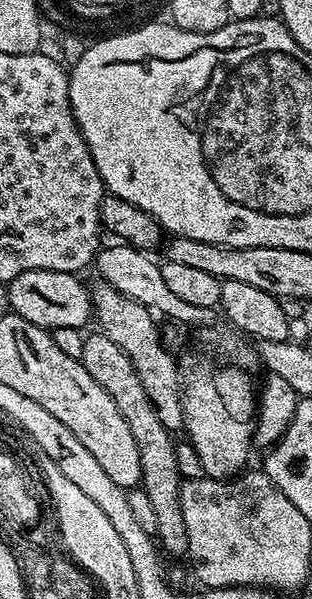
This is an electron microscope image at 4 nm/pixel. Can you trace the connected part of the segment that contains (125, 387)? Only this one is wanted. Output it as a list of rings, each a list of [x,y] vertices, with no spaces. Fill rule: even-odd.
[[[96,330],[93,336],[85,335],[82,358],[79,362],[86,370],[86,374],[90,374],[90,378],[94,378],[94,382],[98,382],[98,386],[102,386],[102,390],[106,390],[106,394],[110,394],[110,398],[114,398],[114,406],[118,406],[118,414],[122,414],[122,418],[126,418],[126,426],[130,426],[130,435],[133,436],[134,442],[138,442],[138,454],[142,458],[142,486],[154,506],[158,521],[155,539],[158,541],[159,547],[165,553],[168,551],[172,556],[183,557],[188,551],[188,535],[180,505],[182,477],[178,470],[177,441],[172,440],[173,433],[166,426],[162,426],[162,418],[158,418],[158,410],[154,410],[154,402],[150,402],[150,394],[146,394],[146,386],[142,386],[142,382],[138,378],[138,370],[134,370],[134,362],[130,362],[126,350],[122,350],[122,346],[118,346],[115,342],[110,342],[110,338],[103,331]]]

